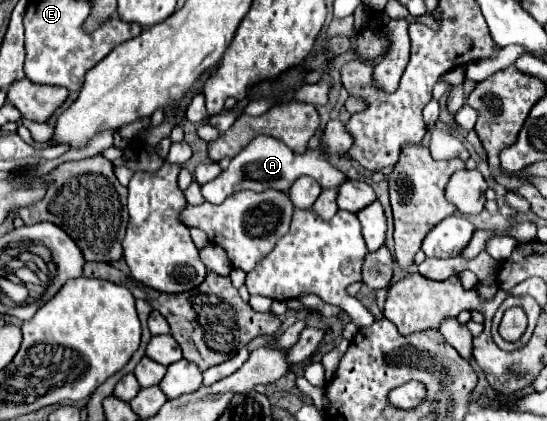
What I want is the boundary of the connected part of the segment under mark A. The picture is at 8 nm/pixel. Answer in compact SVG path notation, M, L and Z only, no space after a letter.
M256 136L254 140L250 140L246 144L244 150L238 152L238 156L234 156L230 160L230 166L218 178L214 178L202 186L202 196L212 204L220 204L230 194L240 192L240 190L264 192L266 188L272 188L272 190L280 190L280 192L288 194L290 186L300 176L312 176L314 180L318 180L318 184L322 188L336 186L344 180L344 174L330 162L330 156L324 150L308 148L306 152L294 152L284 142L280 142L272 136Z

